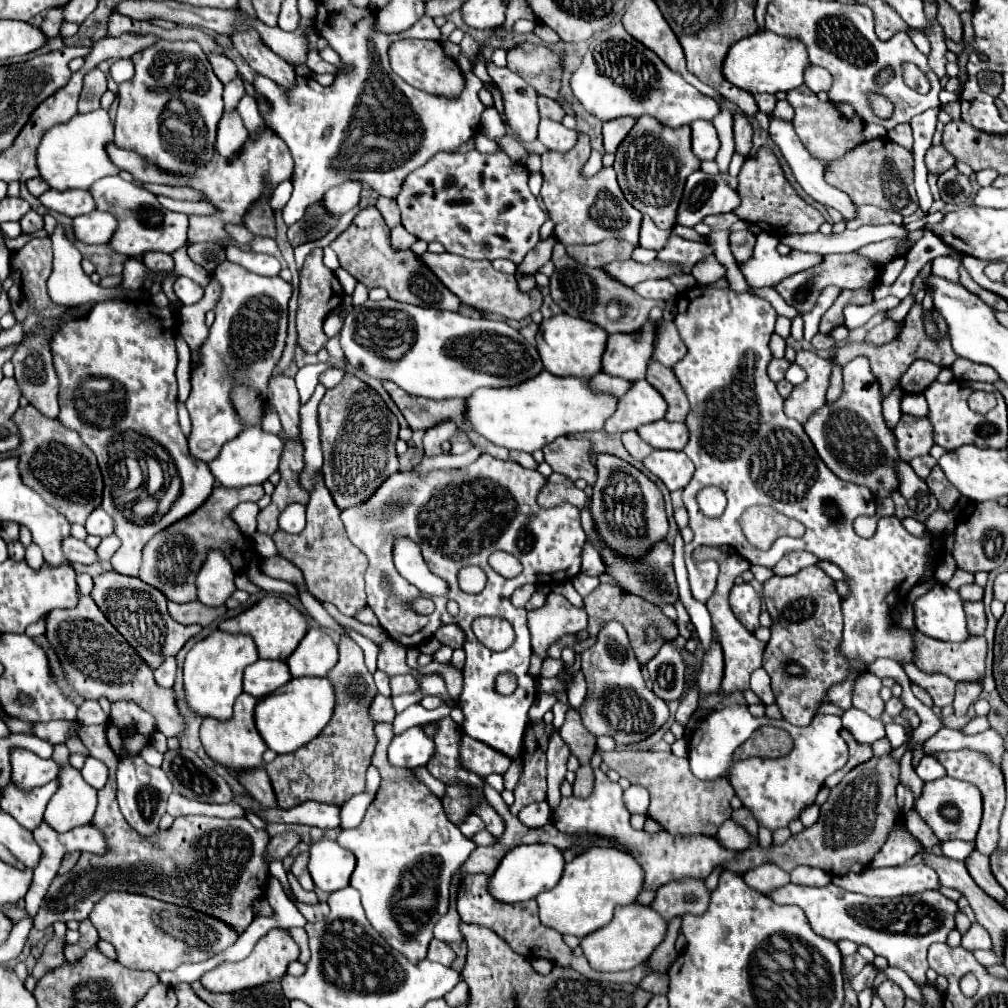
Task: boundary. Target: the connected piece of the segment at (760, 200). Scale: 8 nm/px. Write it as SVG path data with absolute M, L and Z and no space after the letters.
M760 149L756 157L744 161L738 175L738 195L740 195L740 205L732 213L738 215L738 219L742 221L758 223L764 231L774 233L776 237L790 235L790 233L814 233L824 223L822 213L812 205L804 203L798 197L798 193L792 189L792 185L784 179L784 173L776 157L768 149Z

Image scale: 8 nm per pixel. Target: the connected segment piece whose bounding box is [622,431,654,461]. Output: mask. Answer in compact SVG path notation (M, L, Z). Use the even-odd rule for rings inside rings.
M626 431L626 433L622 433L622 443L624 443L626 451L628 451L636 461L642 461L646 455L650 455L650 453L654 451L648 443L644 443L644 441L640 439L640 435L638 435L636 431Z

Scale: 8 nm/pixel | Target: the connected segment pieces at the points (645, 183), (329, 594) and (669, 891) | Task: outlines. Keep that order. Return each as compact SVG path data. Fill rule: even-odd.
M640 117L636 121L636 125L630 129L630 135L626 135L626 139L618 145L616 161L614 161L618 185L620 185L626 201L630 201L630 205L634 209L638 209L642 215L650 215L650 219L654 219L654 223L666 231L670 231L676 225L676 209L678 209L678 203L682 197L686 177L698 169L700 169L700 161L690 149L690 125L672 129L672 127L660 125L654 117Z
M318 479L316 489L310 493L310 503L306 507L308 523L306 529L300 535L286 535L284 531L278 531L274 535L274 543L278 547L278 553L294 563L298 569L302 569L308 591L320 599L330 601L338 607L340 613L354 617L358 611L366 607L366 591L364 591L364 573L366 573L366 555L358 551L350 539L346 537L344 525L340 521L340 511L328 493L322 479Z
M680 879L674 883L666 883L656 891L654 901L650 907L658 911L666 921L672 921L674 917L680 917L682 913L690 911L692 915L702 915L710 903L710 889L702 879ZM694 893L696 901L686 903L684 895Z

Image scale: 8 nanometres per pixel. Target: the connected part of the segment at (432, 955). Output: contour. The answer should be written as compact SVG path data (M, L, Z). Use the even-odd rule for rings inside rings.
M432 939L430 949L428 949L428 959L430 961L438 961L442 965L452 965L452 961L456 959L456 953L452 951L452 947L448 943L442 943L438 939Z

